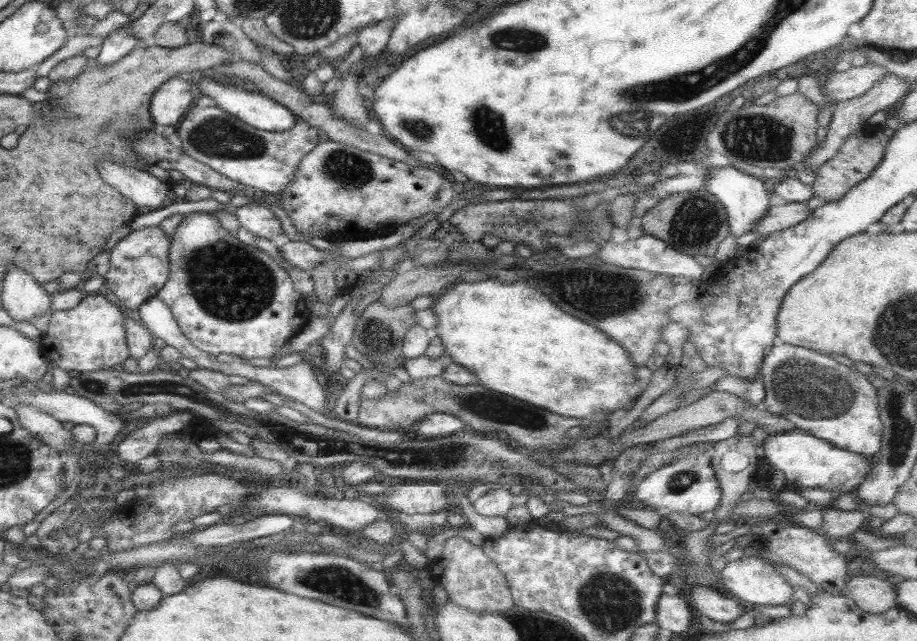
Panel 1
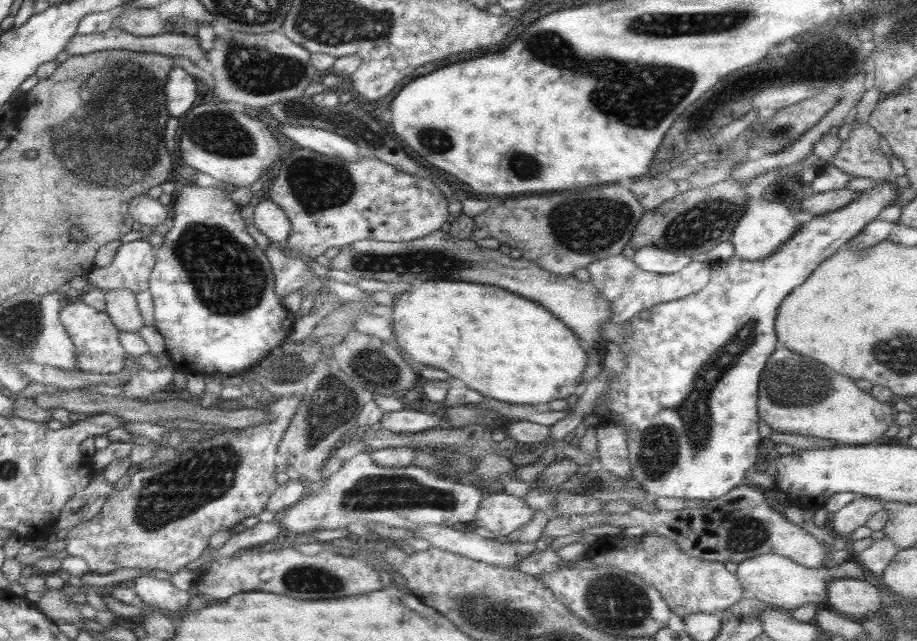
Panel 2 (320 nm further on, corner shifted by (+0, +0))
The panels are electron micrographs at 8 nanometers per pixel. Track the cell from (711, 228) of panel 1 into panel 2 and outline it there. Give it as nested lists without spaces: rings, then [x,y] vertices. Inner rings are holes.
[[[733,179],[682,190],[659,206],[644,211],[633,228],[628,244],[634,251],[643,246],[655,246],[659,250],[689,257],[695,255],[695,252],[706,253],[719,242],[730,239],[749,198],[744,186]]]

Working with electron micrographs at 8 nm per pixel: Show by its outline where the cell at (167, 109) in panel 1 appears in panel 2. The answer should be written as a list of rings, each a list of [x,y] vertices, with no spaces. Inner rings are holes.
[[[171,68],[164,85],[164,106],[169,116],[179,116],[191,109],[197,98],[196,81],[181,68]]]

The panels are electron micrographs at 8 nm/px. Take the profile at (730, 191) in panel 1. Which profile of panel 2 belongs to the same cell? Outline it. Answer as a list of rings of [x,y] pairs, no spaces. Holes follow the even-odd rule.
[[[751,197],[728,241],[732,244],[733,255],[736,258],[747,262],[763,260],[776,252],[787,238],[791,238],[799,226],[799,222],[791,216],[791,212],[782,202],[778,200],[771,202],[760,197]]]

